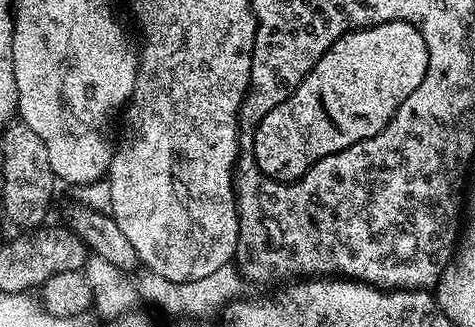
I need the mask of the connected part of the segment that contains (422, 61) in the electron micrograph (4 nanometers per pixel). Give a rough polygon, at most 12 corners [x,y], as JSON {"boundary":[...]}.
{"boundary":[[412,23],[351,31],[257,125],[294,183],[381,129],[421,85]]}

